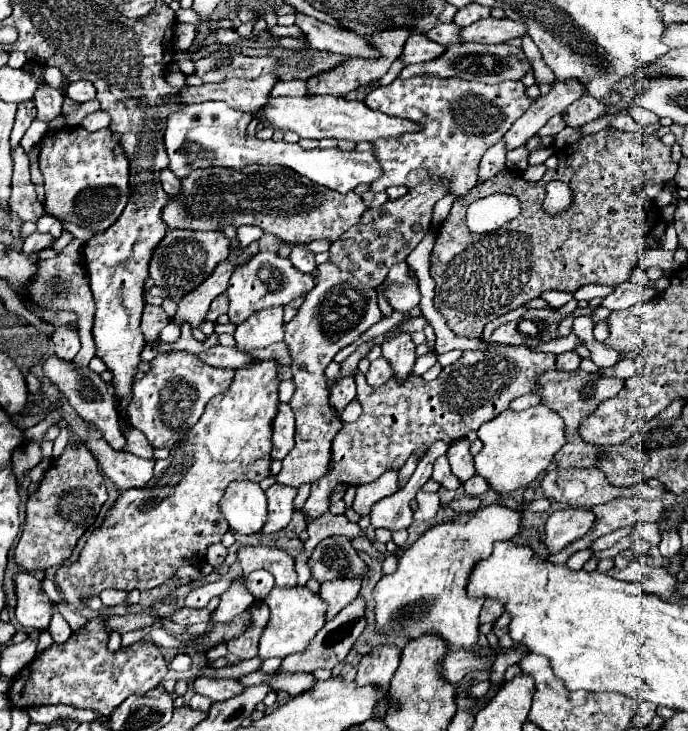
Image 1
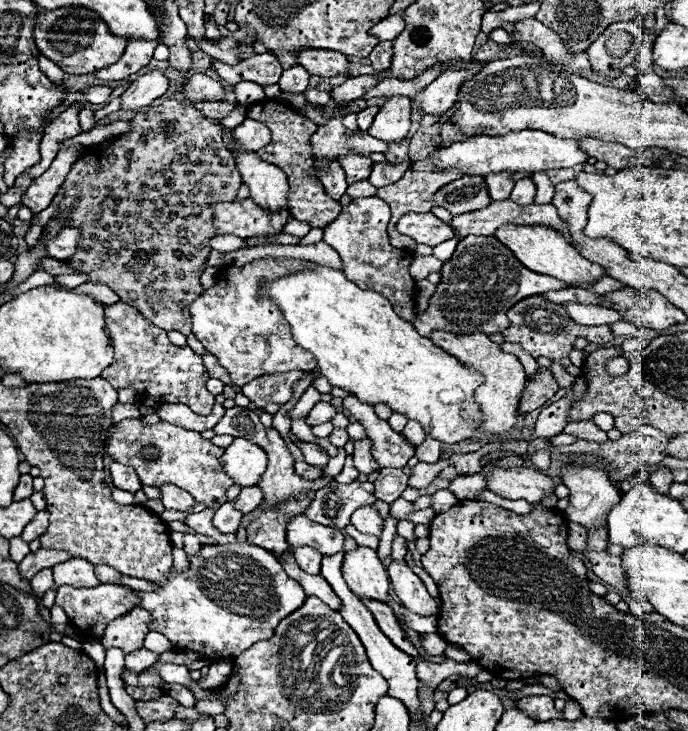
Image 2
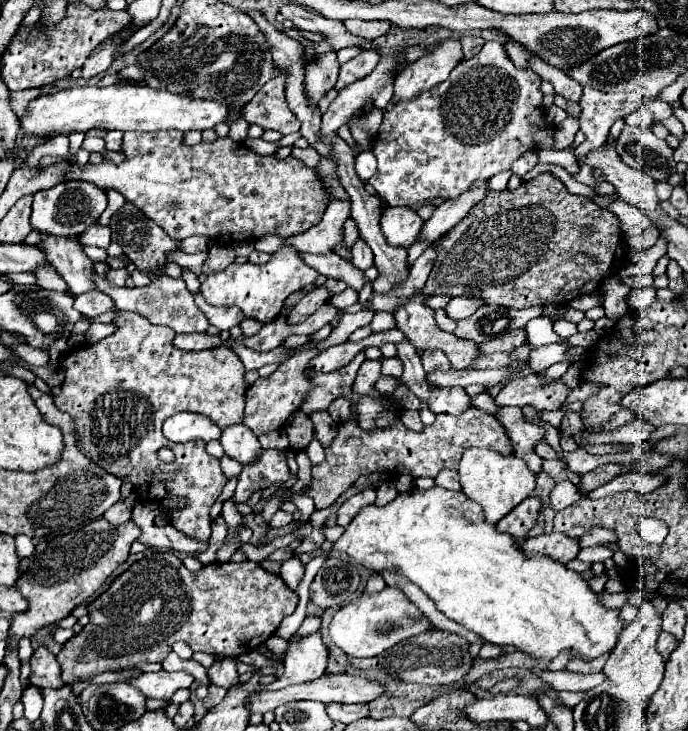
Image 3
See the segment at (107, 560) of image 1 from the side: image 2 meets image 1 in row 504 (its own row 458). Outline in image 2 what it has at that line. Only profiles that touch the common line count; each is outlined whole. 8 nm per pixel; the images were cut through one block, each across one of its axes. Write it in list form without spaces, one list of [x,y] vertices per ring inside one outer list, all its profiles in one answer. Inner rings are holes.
[[[126,418],[122,422],[116,422],[108,430],[106,452],[116,462],[132,466],[144,486],[174,484],[190,492],[196,502],[204,502],[208,508],[218,508],[224,502],[226,490],[234,484],[218,462],[218,458],[224,454],[224,448],[218,448],[210,440],[204,440],[198,432],[184,430],[168,422],[144,424],[140,418]]]

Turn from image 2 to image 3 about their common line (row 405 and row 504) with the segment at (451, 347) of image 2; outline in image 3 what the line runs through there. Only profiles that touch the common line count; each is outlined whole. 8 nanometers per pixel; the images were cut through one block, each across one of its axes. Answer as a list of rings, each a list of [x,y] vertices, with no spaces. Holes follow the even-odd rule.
[[[470,448],[468,452],[464,452],[458,474],[462,492],[482,506],[488,524],[496,524],[504,514],[512,512],[522,500],[526,500],[536,488],[536,476],[526,468],[520,458],[502,456],[490,448]]]

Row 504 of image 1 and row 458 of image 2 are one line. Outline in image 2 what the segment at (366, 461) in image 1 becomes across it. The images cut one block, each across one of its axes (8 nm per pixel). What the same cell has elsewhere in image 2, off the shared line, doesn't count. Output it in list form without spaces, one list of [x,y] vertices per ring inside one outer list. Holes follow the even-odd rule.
[[[296,440],[296,446],[302,450],[304,460],[312,466],[326,466],[328,464],[328,454],[324,450],[320,450],[320,446],[316,446],[314,442],[302,442]]]

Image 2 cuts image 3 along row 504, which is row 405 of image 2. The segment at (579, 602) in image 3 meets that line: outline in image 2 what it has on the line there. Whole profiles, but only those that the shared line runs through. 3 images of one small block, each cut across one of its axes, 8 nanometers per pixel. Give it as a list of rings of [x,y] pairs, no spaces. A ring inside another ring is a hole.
[[[314,262],[312,266],[314,270],[298,272],[294,276],[286,276],[262,286],[262,296],[274,300],[280,306],[292,326],[296,344],[314,354],[318,372],[328,378],[332,386],[352,392],[364,404],[386,404],[392,412],[420,422],[424,432],[434,440],[444,444],[458,444],[474,436],[476,426],[480,426],[484,420],[480,406],[474,400],[474,390],[478,382],[484,382],[484,378],[470,366],[438,348],[432,340],[420,336],[410,322],[394,314],[392,304],[380,294],[372,290],[360,290],[350,280],[346,280],[340,270],[318,266]]]

